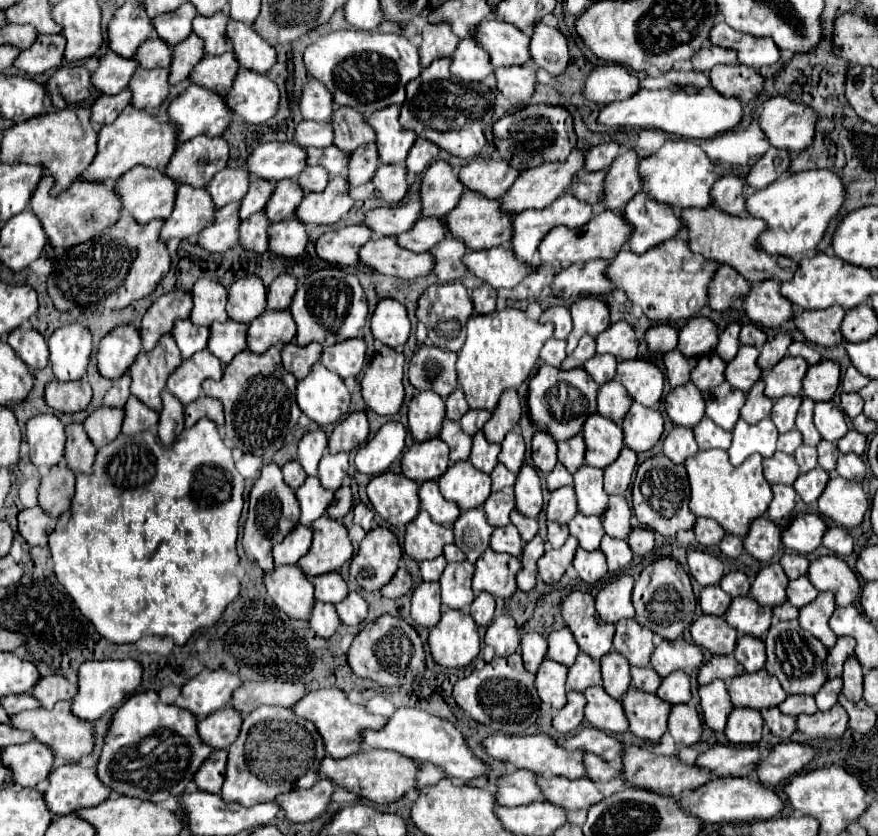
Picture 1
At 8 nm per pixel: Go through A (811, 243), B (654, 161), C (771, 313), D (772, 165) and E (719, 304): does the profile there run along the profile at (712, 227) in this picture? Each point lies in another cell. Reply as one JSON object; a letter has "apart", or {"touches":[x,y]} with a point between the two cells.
{"A":{"touches":[759,244]},"B":{"touches":[695,207]},"C":{"touches":[765,280]},"D":"apart","E":{"touches":[737,271]}}

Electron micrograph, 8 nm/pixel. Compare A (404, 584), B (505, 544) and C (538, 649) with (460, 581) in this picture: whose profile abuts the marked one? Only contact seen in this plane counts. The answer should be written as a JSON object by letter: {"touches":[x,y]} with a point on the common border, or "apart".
{"A":"apart","B":"apart","C":"apart"}

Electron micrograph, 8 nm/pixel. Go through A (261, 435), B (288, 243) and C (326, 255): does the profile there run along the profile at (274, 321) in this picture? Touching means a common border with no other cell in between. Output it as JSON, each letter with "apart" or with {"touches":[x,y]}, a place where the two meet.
{"A":{"touches":[263,352]},"B":"apart","C":"apart"}

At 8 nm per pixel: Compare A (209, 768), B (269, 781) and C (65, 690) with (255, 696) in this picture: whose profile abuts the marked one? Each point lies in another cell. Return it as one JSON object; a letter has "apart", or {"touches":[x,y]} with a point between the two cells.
{"A":"apart","B":{"touches":[267,705]},"C":"apart"}

